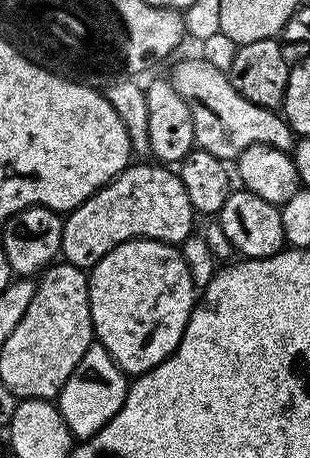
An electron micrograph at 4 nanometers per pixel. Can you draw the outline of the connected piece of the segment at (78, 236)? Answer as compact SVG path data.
M149 162L130 163L128 168L123 169L96 194L64 217L60 251L64 263L91 270L108 252L115 250L115 246L128 240L158 240L164 244L180 246L188 236L194 235L195 213L191 206L191 198L187 198L187 190L183 190L180 175L172 167L162 166L157 162L145 163Z

